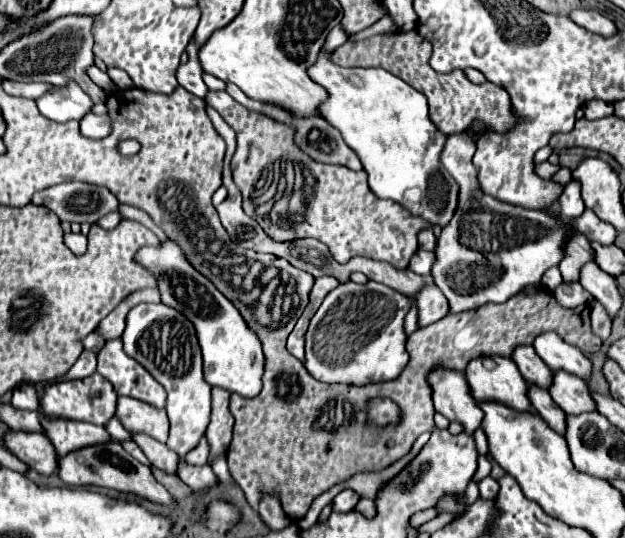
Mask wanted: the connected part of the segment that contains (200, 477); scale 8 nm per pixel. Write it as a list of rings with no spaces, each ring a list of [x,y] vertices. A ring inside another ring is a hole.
[[[182,458],[178,462],[180,462],[178,478],[186,486],[190,486],[192,490],[202,490],[202,488],[218,484],[218,478],[214,476],[214,472],[212,472],[212,468],[208,464],[204,464],[204,466],[192,466],[192,464],[186,464]]]

